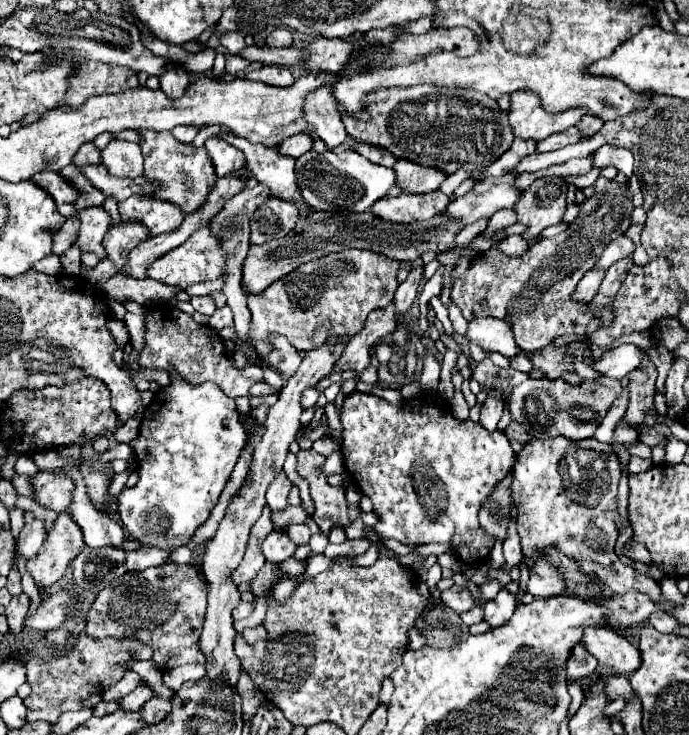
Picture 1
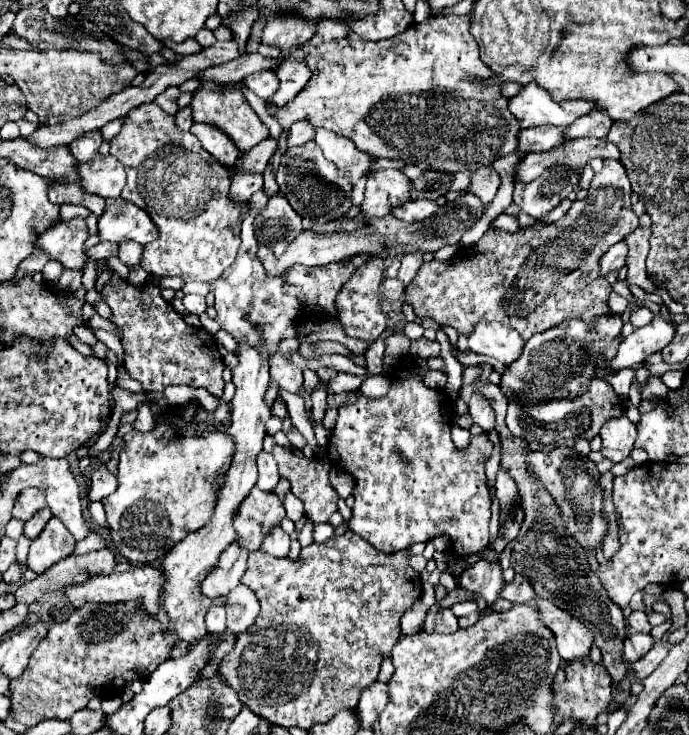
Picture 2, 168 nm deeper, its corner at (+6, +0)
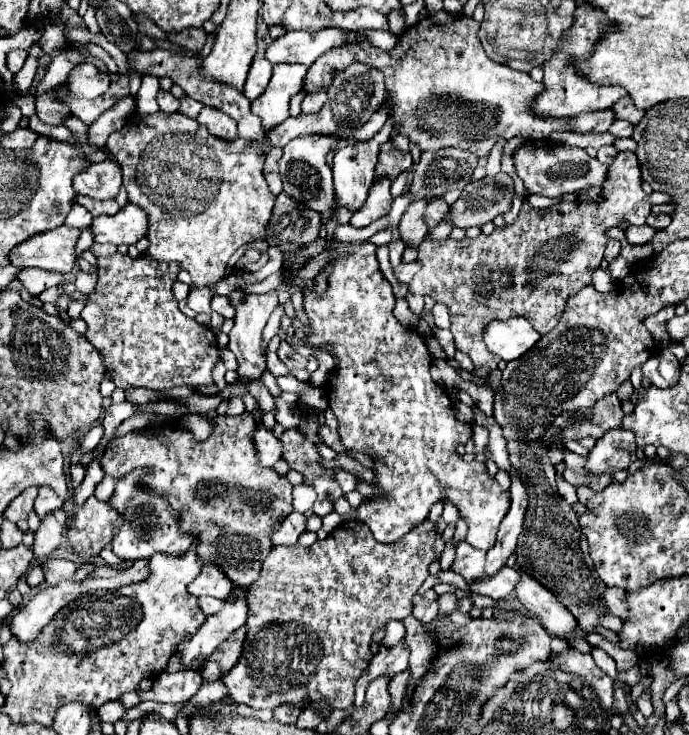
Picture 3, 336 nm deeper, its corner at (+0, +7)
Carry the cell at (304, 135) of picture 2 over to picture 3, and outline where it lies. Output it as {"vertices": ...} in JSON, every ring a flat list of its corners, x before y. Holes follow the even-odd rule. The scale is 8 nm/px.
{"vertices":[[306,93,304,101,302,101,302,115,310,115,310,113,318,113,318,109,322,109,322,105,326,103,326,93]]}

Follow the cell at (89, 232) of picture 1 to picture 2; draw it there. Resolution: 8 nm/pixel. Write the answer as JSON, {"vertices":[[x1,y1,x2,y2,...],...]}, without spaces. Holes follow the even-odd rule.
{"vertices":[[74,218,68,222,58,222,44,236,38,236,34,248,48,254,50,260,60,262,64,268,82,270,86,264,84,242,88,238,86,222,82,218]]}

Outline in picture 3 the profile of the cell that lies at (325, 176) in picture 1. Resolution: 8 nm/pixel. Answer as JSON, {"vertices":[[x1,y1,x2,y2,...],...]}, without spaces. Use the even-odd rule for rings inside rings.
{"vertices":[[296,137,284,147,284,155,280,159,280,177,284,183,284,193,302,201,302,205,310,205,316,213,322,213,322,219,328,221,330,215,336,213,334,205,334,183,332,183,332,169,326,161,326,155,336,145,336,137]]}

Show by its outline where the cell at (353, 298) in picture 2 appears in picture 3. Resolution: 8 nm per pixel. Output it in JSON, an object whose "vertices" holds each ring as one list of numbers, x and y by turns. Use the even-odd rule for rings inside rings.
{"vertices":[[352,243,352,245,328,245,332,247,332,259,336,267,328,279,328,291,324,297,312,293,312,283,304,291,304,309,310,317,312,335,308,335,306,343,322,345,332,343,334,353,340,357,338,369,330,375,324,389,330,401,330,409,338,419,338,433,348,449,356,449,362,453,374,453,378,461,374,461,374,487,378,489,376,495,364,499,356,509,358,521,366,523,374,539,380,543,400,541,410,529,426,521,430,509,438,501,452,501,460,511,460,517,468,525,466,543,476,549,488,551,494,547,496,533,500,521,510,509,510,495,502,491,502,487,490,479,486,465,483,463,466,463,458,453,456,447,462,441,468,441,472,435,472,427,460,423,454,415,454,403,446,395,446,391,434,383,430,377,430,363,432,357,416,331,404,329,396,317,392,315,396,297,392,293,392,285,386,281,378,257,376,247,370,243]]}

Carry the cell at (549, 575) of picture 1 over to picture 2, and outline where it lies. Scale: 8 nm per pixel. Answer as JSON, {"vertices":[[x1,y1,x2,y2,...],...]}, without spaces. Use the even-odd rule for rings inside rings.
{"vertices":[[516,574,512,582,504,584,504,588,500,592,500,598,510,600,512,604,530,604,536,598,536,594,534,594,532,586,520,574]]}

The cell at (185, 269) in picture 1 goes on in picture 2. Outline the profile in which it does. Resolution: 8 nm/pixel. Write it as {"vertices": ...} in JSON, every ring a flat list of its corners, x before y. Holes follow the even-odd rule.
{"vertices":[[154,102,142,104,142,106,138,106,138,108,134,108,132,112,128,112,128,116,124,118,124,126,122,126,120,134,110,140,110,154,112,154,114,158,118,158,118,160,124,164,126,174,128,174,128,182,126,182,126,186,124,186,124,190,122,190,122,194,120,194,120,198,126,200,126,202,130,202,130,204,142,206,142,208,148,212,148,216,152,218,152,222,156,224,156,228,158,228,158,240,154,240,154,242,150,242,150,244,144,246,140,266,142,266,150,276,180,276,184,282,212,282,212,280,216,280,216,278,220,276,220,272,224,272,224,270,234,262,236,252,238,252,238,246,240,246,240,222,242,222,242,218,240,218,240,216,242,216,240,206,242,206,242,204,234,204,232,198,230,198,230,178,228,178,228,176,230,176,230,168,224,166,224,164,220,164,218,160,214,160,214,158,198,144,198,140,196,140,196,136,194,136,192,132,182,132,182,130,176,126,174,116,166,114,166,112,164,112,160,106,156,106]]}

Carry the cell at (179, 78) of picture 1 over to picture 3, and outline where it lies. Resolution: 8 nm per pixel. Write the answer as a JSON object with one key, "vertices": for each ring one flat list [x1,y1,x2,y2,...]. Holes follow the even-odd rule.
{"vertices":[[158,91,158,105,160,105,160,109,162,111,166,111,166,113,174,113,174,111,178,111,178,107,180,107,180,101,170,93,170,91]]}

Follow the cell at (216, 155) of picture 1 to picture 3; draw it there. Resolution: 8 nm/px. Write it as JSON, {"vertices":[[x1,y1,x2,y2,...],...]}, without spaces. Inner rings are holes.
{"vertices":[[204,107,198,115,198,123,200,125,206,125,206,129,218,137,218,139,224,139,224,141,234,141,238,137,236,133,236,125,234,125,234,119,216,111,216,109,210,109,210,107]]}

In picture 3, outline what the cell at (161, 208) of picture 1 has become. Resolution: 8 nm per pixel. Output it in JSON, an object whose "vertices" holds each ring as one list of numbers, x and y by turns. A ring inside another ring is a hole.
{"vertices":[[128,201,116,215,94,217,92,233,96,243,134,245,148,233,148,217,138,205]]}

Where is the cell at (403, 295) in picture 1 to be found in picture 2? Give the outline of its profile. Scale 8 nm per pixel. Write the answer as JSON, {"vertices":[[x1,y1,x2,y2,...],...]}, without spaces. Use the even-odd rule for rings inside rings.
{"vertices":[[410,252,410,254,404,254,400,262,402,262,402,266,400,266,400,272,398,272,398,280,408,284,408,280,412,280,412,276,416,276,416,272,420,270,420,264,424,260,422,260,420,252]]}

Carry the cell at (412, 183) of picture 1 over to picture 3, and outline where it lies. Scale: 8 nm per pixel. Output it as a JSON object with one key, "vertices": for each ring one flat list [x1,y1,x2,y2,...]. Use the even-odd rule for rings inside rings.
{"vertices":[[382,177,378,181,374,181,374,185,370,187,366,203,350,219,352,227,366,227,366,225,384,217,390,211,392,201,394,201,394,197,390,193,390,185,392,185,392,181,388,177]]}

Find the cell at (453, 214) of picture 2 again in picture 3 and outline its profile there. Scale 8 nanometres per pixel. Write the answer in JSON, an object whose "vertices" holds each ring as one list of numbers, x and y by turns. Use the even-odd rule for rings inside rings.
{"vertices":[[498,173,496,177,484,177,480,181,472,181,462,189,460,199,450,205,444,221,450,221,452,227,468,229,482,227,486,221,492,221,496,215,506,213,510,209,510,201,514,195,514,181,506,173]]}

